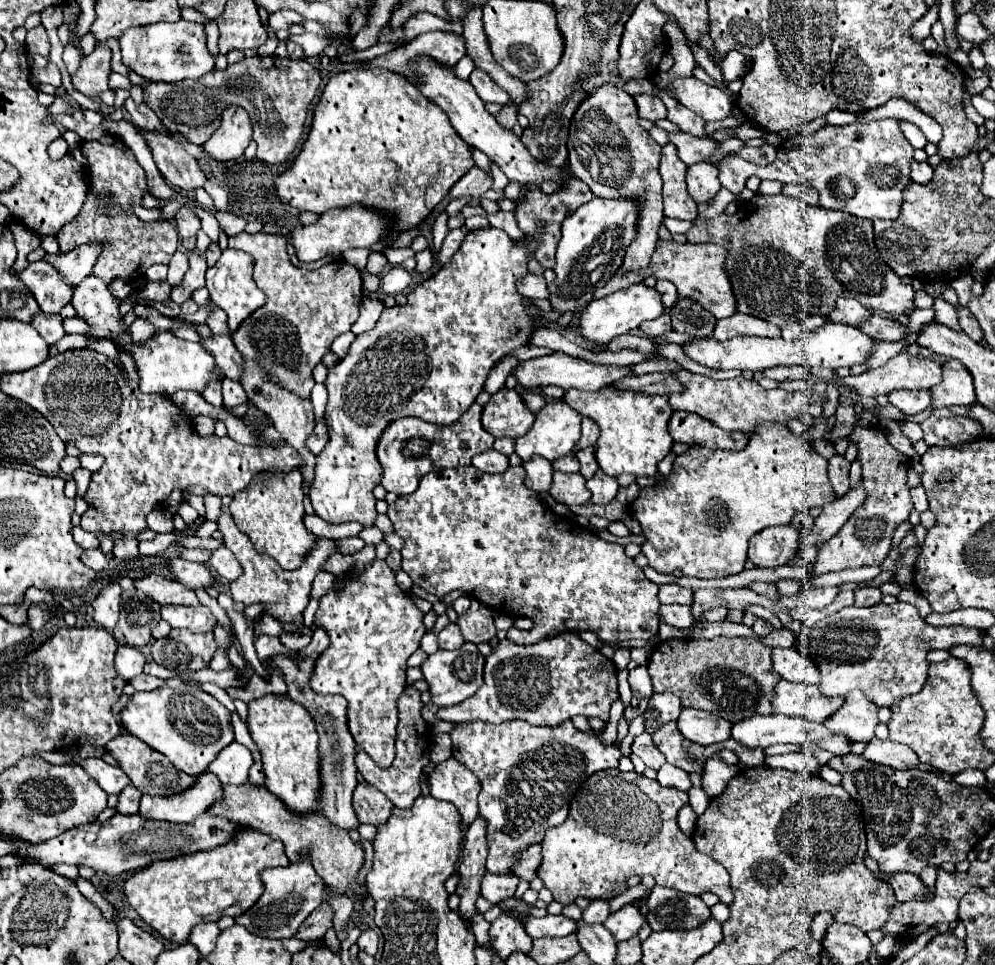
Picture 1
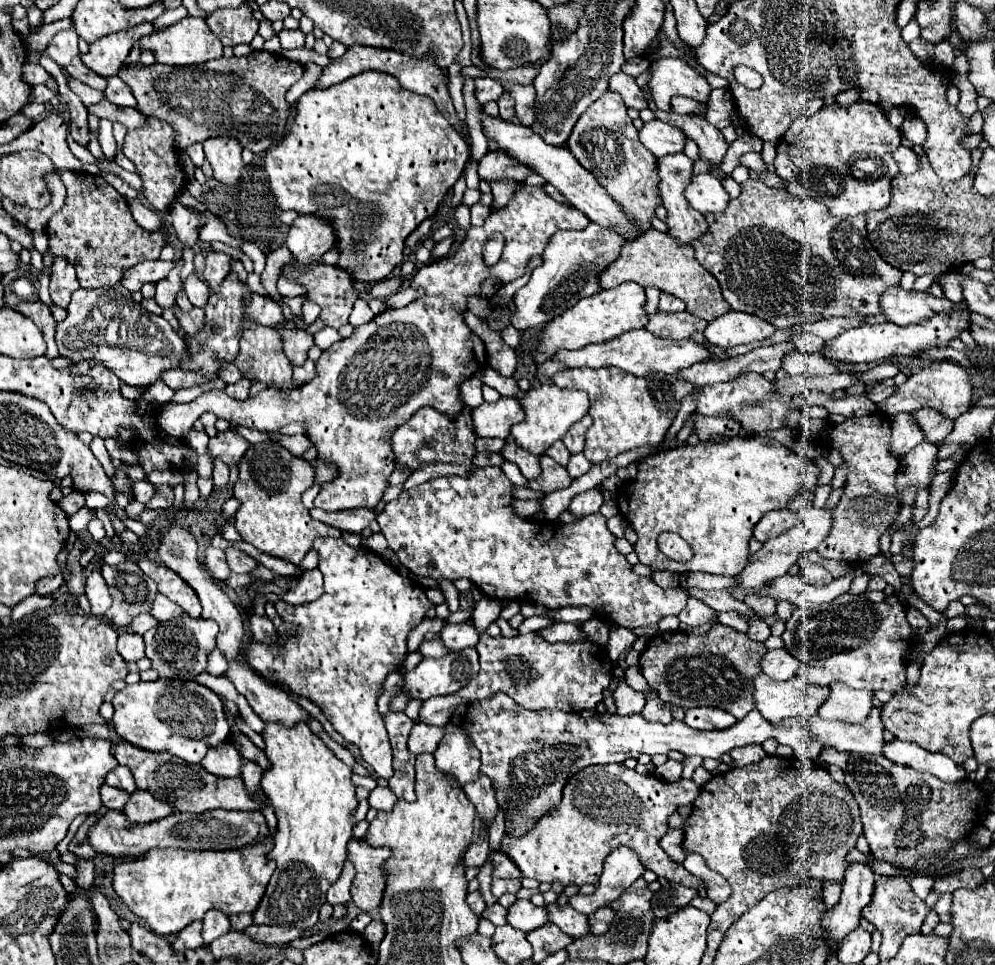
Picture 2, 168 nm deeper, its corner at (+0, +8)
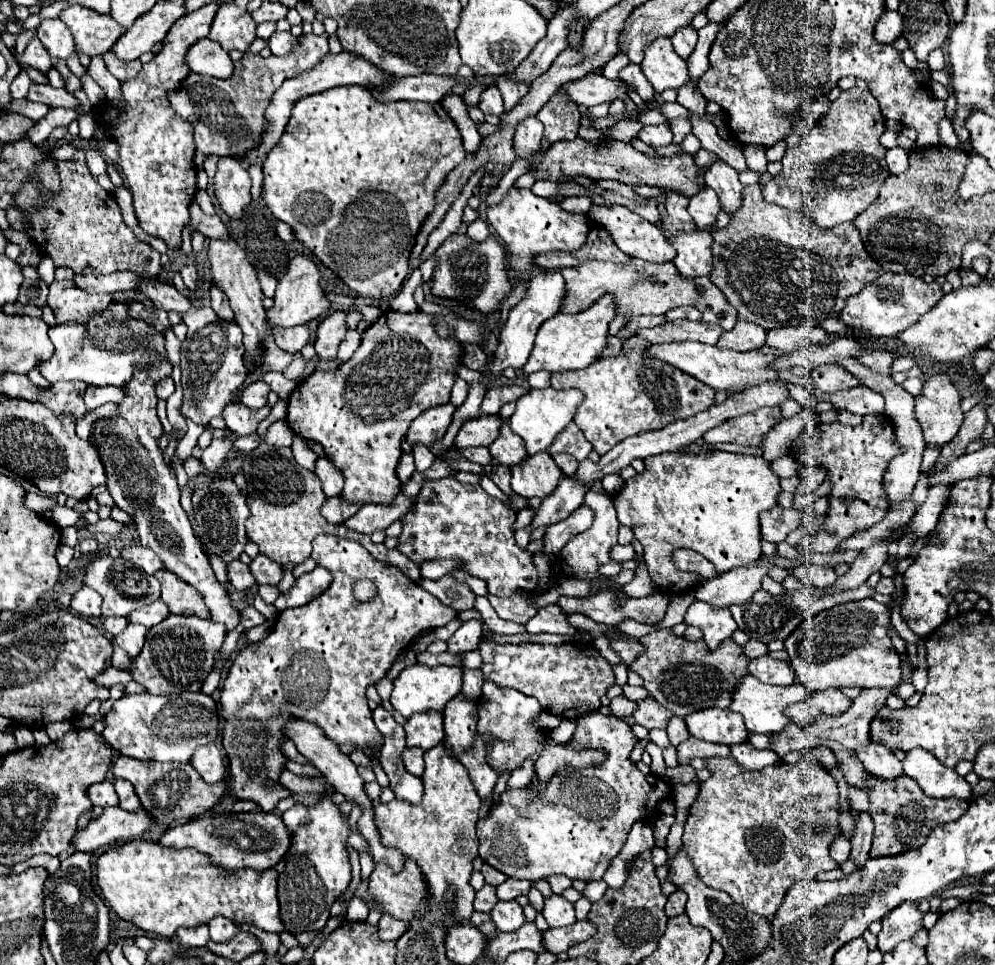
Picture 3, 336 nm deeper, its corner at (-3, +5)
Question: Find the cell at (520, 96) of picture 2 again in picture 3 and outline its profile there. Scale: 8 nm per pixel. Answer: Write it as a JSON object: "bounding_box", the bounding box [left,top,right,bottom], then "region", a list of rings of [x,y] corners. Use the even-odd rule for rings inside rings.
{"bounding_box":[514,115,542,157],"region":[[[532,115],[526,117],[518,123],[516,133],[514,133],[514,149],[518,157],[528,157],[540,149],[540,139],[542,139],[542,123]]]}

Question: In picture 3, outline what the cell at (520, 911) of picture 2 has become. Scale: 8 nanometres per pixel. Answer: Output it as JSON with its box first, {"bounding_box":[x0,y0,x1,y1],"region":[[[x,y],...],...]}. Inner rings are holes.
{"bounding_box":[490,901,526,933],"region":[[[498,901],[494,905],[494,909],[490,911],[490,915],[492,915],[492,921],[496,923],[496,927],[506,933],[520,929],[526,923],[522,907],[516,901]]]}

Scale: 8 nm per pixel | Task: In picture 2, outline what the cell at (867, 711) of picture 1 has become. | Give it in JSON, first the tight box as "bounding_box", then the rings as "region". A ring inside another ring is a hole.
{"bounding_box":[819,682,873,722],"region":[[[843,682],[829,684],[829,696],[823,706],[819,706],[819,716],[825,720],[843,720],[843,722],[863,722],[873,708],[871,692],[855,690]]]}

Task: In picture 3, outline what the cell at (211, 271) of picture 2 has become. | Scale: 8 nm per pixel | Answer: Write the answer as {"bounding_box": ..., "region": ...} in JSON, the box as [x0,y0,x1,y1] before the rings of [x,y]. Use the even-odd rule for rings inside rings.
{"bounding_box":[210,283,234,321],"region":[[[214,283],[210,287],[210,299],[212,299],[212,309],[218,313],[220,319],[226,319],[226,321],[234,319],[234,313],[226,301],[226,293],[222,293],[222,289],[218,289],[218,285]]]}

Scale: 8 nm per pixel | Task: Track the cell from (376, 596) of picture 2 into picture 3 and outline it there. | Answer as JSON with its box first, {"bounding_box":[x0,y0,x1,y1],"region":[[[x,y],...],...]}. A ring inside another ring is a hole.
{"bounding_box":[220,535,456,811],"region":[[[318,535],[312,541],[312,559],[316,565],[330,571],[330,587],[310,603],[278,613],[276,625],[266,639],[244,645],[228,669],[220,695],[220,709],[224,717],[222,745],[230,761],[230,789],[238,799],[256,801],[262,811],[274,811],[280,799],[290,797],[290,793],[278,783],[280,769],[286,761],[278,749],[278,741],[284,737],[280,729],[288,719],[308,719],[320,725],[338,745],[352,743],[358,751],[374,751],[372,755],[380,765],[382,733],[378,733],[378,727],[374,725],[372,709],[366,701],[366,689],[376,685],[386,675],[394,659],[426,627],[442,627],[456,617],[454,609],[442,605],[434,595],[426,593],[426,589],[408,579],[398,567],[374,559],[356,541],[334,535]],[[360,579],[370,579],[376,585],[376,595],[370,601],[358,601],[354,597],[354,583]],[[320,679],[330,679],[324,697],[320,697]]]}

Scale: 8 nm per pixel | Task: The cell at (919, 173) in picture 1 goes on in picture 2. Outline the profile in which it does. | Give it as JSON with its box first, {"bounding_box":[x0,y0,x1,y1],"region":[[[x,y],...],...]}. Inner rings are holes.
{"bounding_box":[893,146,919,174],"region":[[[899,146],[899,148],[893,152],[893,158],[895,158],[895,162],[897,162],[901,174],[913,174],[913,172],[919,168],[917,154],[915,154],[911,148]]]}

